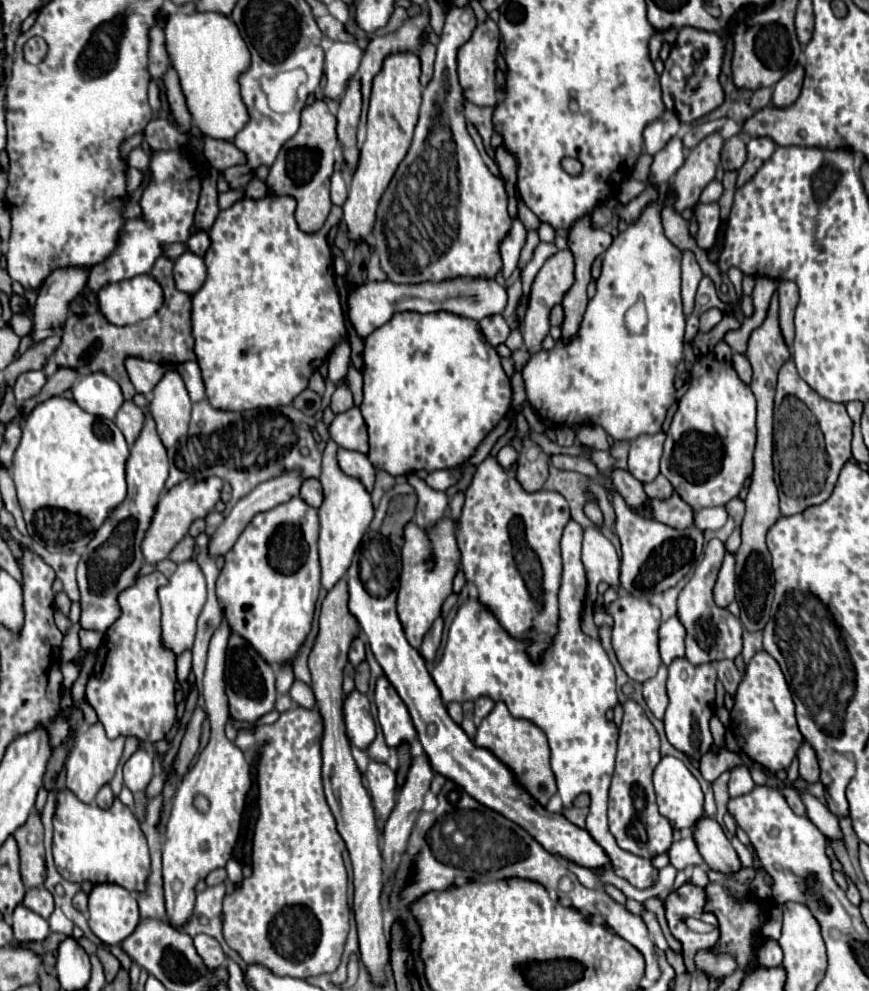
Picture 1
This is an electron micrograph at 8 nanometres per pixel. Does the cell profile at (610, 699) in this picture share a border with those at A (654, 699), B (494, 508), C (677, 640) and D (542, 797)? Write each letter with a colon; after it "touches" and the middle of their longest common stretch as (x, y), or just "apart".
A: apart
B: touches (558, 610)
C: apart
D: touches (541, 730)

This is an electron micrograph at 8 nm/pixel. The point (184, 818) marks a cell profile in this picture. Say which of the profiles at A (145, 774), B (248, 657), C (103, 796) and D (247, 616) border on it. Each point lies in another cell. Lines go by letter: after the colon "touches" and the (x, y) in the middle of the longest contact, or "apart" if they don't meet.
A: apart
B: touches (224, 676)
C: apart
D: touches (227, 624)

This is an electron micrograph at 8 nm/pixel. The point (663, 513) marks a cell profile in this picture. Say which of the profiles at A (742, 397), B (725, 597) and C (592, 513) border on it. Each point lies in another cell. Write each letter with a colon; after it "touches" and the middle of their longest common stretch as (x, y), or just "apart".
A: touches (685, 501)
B: apart
C: apart

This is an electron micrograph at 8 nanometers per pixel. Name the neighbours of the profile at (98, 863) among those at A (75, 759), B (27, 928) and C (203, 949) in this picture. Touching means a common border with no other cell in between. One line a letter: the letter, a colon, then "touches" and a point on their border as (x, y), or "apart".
A: touches (77, 796)
B: apart
C: apart

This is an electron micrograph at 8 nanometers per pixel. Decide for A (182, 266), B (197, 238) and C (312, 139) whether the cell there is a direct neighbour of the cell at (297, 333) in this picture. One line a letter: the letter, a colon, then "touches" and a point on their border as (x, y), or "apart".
A: touches (205, 277)
B: touches (209, 245)
C: touches (295, 211)

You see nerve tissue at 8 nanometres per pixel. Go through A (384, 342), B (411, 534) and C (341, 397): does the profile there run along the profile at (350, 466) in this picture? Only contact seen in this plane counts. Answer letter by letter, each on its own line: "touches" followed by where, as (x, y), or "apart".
A: touches (370, 462)
B: apart
C: apart

